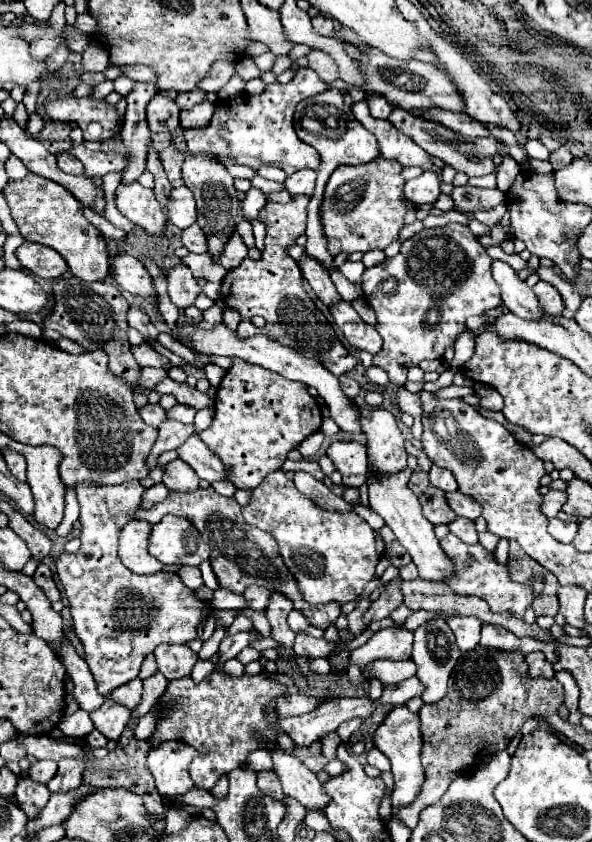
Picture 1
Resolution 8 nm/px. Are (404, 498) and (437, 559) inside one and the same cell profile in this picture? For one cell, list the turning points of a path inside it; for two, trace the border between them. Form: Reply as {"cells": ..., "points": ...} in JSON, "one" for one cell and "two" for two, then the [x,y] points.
{"cells":"one","points":[[416,534]]}

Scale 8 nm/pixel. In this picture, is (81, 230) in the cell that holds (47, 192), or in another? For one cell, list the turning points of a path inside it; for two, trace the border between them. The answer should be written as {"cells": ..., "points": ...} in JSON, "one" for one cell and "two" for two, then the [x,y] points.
{"cells":"one","points":[[53,215]]}

